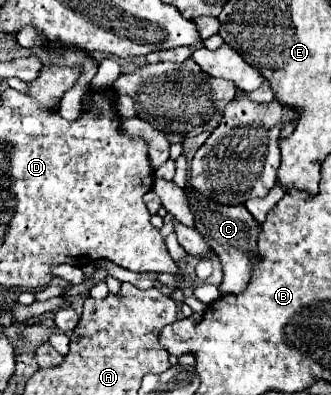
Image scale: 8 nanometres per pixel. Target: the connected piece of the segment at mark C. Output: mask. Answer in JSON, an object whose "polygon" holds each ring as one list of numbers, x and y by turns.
{"polygon":[[190,199,192,213,196,217,196,229,202,233,202,237,208,241,208,245,218,255,222,269,224,269,224,281,218,287,222,295,238,295,240,291,246,291,250,283,250,275,254,273,254,263,258,263,258,235,260,235,260,223,248,213,244,205,216,205,206,199]]}

